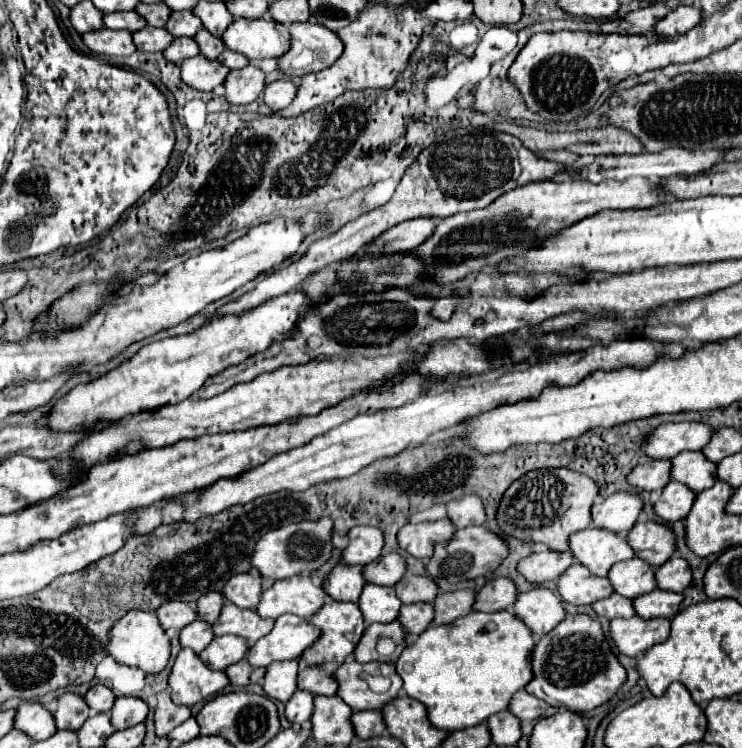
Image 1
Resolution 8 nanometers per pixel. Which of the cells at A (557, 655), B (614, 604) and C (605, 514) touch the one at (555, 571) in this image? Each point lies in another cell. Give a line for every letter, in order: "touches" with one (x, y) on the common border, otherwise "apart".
A: apart
B: apart
C: apart

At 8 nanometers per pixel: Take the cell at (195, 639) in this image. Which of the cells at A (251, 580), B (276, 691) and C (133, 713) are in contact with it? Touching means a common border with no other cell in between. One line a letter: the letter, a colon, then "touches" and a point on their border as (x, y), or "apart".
A: apart
B: apart
C: apart

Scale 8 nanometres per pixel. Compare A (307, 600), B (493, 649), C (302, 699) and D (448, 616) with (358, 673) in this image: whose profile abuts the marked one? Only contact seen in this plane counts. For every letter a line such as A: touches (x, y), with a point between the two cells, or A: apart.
A: apart
B: touches (400, 677)
C: apart
D: apart

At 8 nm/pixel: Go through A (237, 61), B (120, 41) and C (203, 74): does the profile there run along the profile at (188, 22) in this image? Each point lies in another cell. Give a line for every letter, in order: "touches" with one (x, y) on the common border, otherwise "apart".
A: apart
B: apart
C: apart

